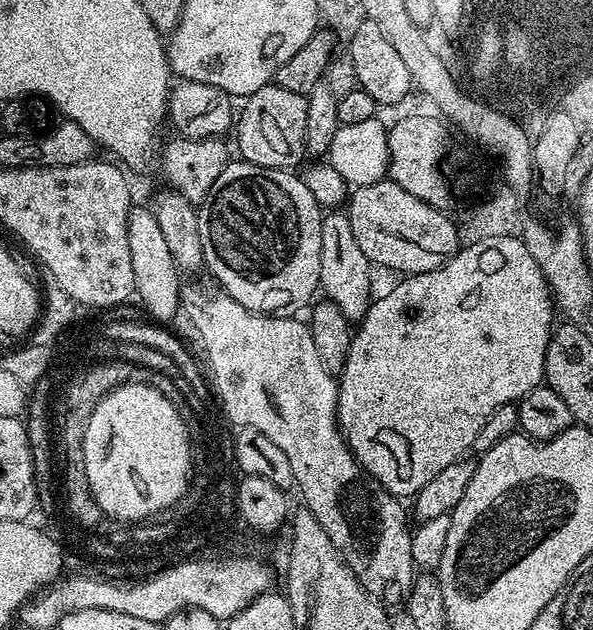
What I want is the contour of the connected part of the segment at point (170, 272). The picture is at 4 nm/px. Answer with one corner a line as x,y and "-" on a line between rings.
134,207
130,211
129,221
127,222
127,238
131,246
131,270
135,270
136,299
141,299
142,306
154,316
150,316
154,321
169,322
165,320
171,319
176,314
177,308
182,307
181,289
183,279
181,280
182,273
178,269
175,258
171,258
171,250
167,250
167,242
163,239
163,230
159,230
157,213
152,207

